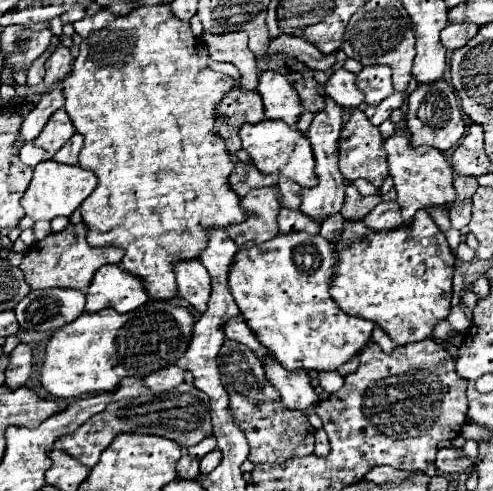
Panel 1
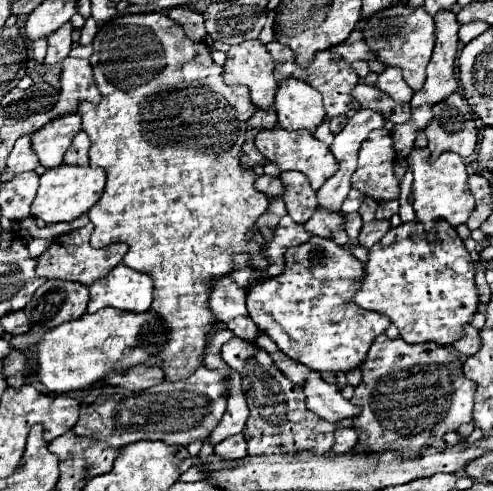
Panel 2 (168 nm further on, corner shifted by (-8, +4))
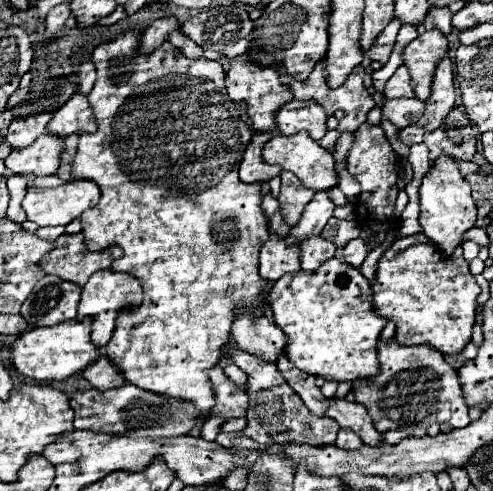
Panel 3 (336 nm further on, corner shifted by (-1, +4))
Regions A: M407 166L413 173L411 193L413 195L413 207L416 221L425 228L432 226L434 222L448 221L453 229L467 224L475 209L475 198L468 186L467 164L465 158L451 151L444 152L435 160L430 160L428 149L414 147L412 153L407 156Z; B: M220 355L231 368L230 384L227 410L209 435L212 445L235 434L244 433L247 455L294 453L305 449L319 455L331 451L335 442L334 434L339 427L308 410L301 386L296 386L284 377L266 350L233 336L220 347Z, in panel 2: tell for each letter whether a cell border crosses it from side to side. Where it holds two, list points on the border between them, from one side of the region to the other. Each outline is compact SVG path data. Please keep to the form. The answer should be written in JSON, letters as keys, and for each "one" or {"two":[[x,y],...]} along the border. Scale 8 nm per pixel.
{"A":"one","B":{"two":[[231,369],[241,376],[248,409],[243,432]]}}

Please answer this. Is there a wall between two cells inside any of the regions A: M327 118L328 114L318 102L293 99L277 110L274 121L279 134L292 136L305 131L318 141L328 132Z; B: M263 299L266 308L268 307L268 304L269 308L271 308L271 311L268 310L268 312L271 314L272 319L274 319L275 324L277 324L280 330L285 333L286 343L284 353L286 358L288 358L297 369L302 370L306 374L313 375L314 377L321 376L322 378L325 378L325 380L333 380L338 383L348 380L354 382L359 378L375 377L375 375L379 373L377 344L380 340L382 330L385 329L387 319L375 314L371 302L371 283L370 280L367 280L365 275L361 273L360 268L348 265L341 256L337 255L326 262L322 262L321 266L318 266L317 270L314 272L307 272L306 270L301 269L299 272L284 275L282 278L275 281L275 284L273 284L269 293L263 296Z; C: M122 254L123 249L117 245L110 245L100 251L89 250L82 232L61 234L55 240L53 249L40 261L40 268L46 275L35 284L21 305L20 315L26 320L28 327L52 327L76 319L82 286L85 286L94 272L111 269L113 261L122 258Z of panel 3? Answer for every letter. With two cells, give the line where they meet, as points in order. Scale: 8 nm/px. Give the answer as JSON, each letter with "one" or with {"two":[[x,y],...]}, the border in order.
{"A":"one","B":"one","C":{"two":[[46,275],[56,275],[77,283],[81,287]]}}

